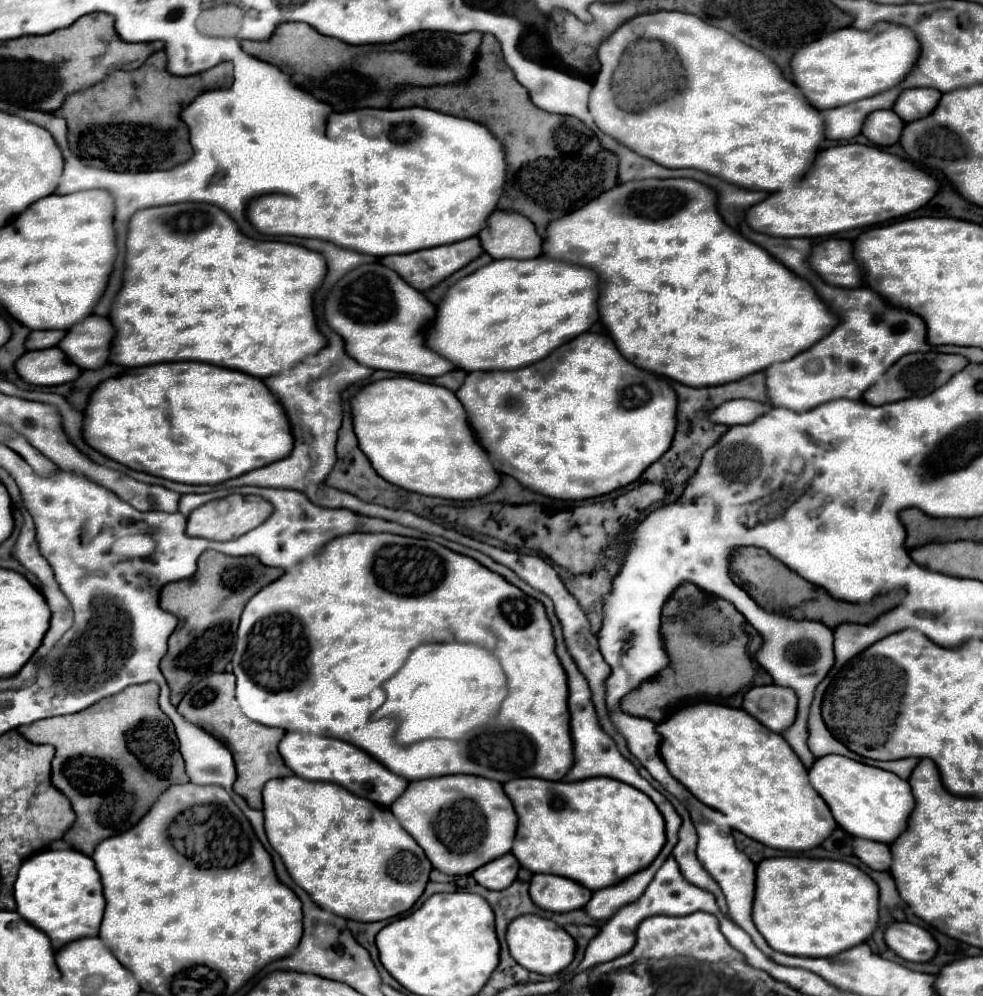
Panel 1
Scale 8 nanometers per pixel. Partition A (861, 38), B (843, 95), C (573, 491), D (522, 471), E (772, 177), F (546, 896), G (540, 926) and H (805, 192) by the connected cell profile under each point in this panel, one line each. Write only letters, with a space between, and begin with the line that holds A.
A B
C D
E
F
G
H

